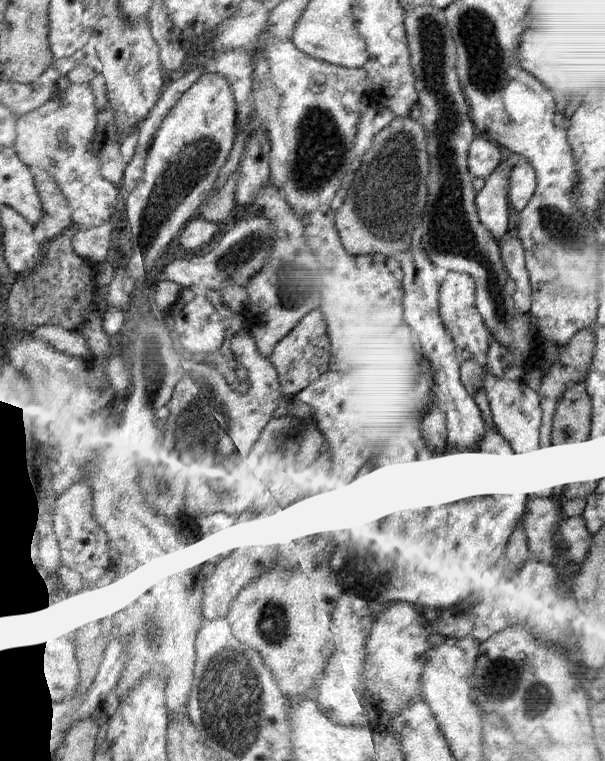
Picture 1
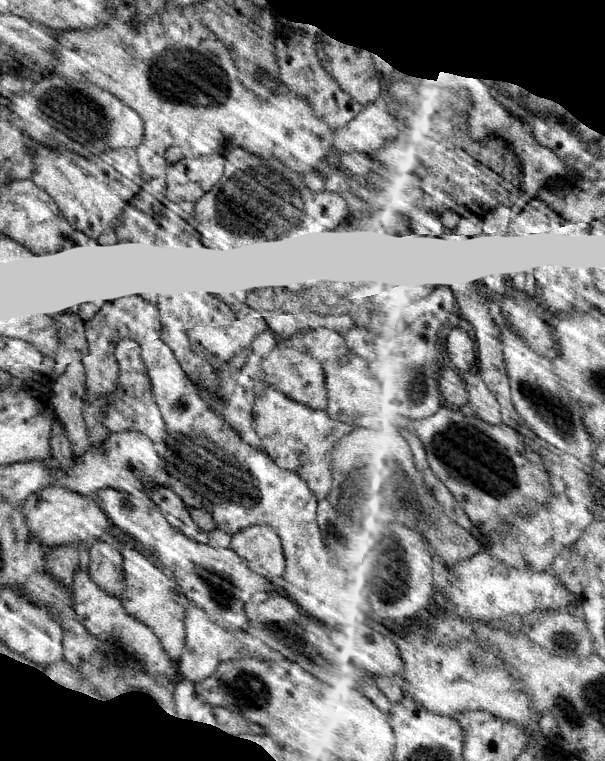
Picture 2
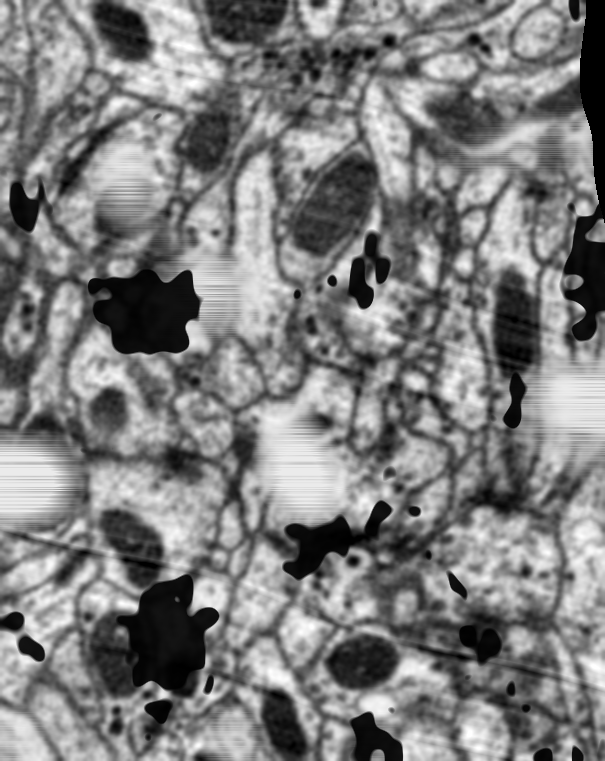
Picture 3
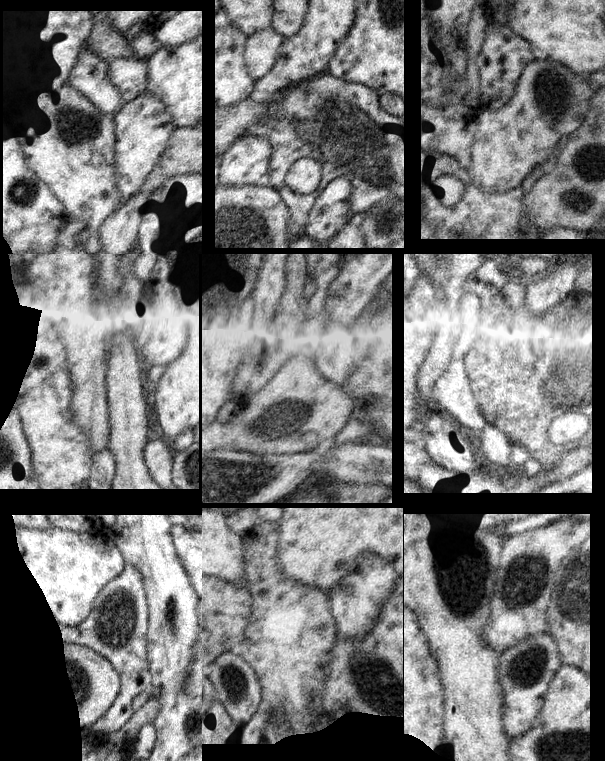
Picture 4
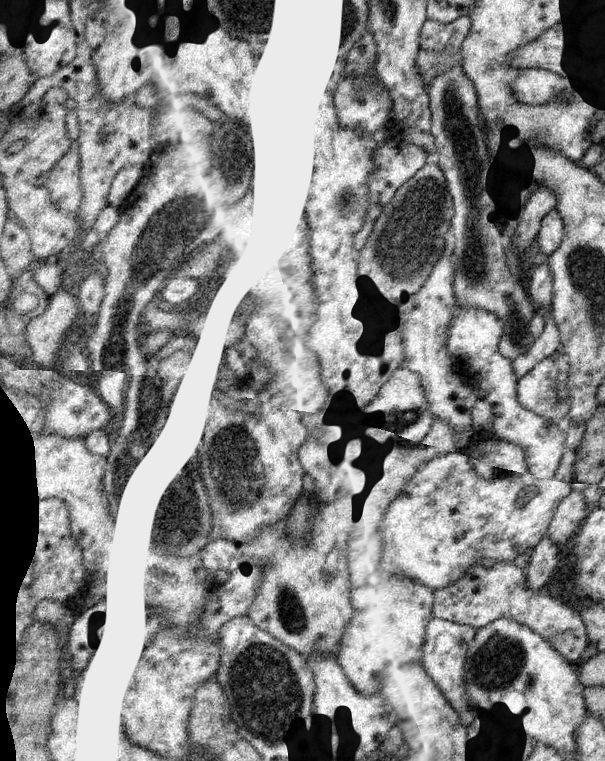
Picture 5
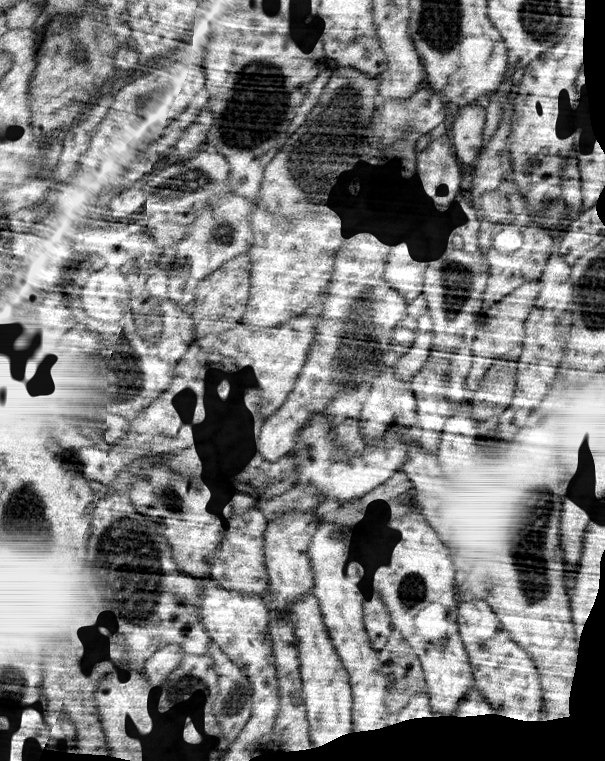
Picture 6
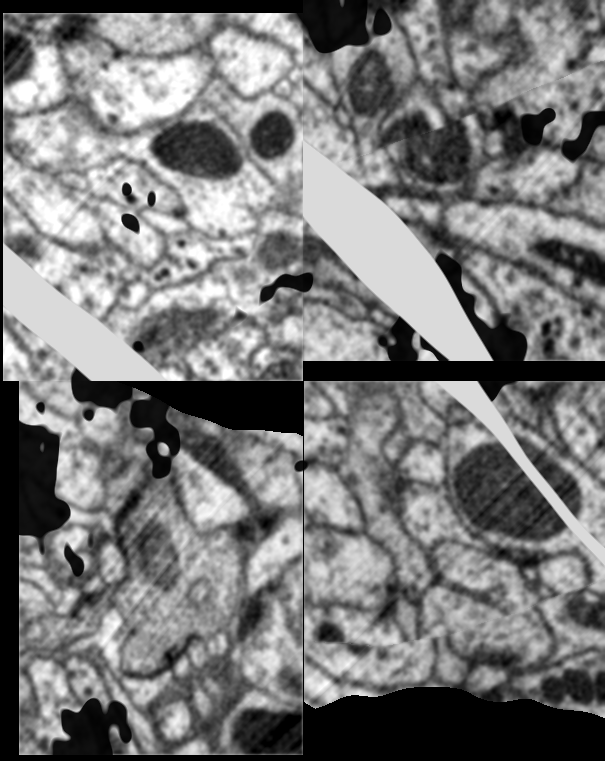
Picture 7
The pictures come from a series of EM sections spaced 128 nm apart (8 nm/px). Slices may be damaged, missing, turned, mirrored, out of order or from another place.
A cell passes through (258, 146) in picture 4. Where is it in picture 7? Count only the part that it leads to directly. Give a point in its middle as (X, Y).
(422, 463)

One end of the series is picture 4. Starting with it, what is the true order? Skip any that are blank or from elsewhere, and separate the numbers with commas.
4, 7, 2, 6, 1, 5, 3

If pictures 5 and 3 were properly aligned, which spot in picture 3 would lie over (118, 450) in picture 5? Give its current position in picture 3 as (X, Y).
(27, 425)

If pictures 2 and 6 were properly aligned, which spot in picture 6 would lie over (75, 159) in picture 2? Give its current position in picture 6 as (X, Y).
(170, 552)

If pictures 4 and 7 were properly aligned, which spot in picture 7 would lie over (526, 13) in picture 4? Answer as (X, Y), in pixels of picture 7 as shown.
(92, 129)

